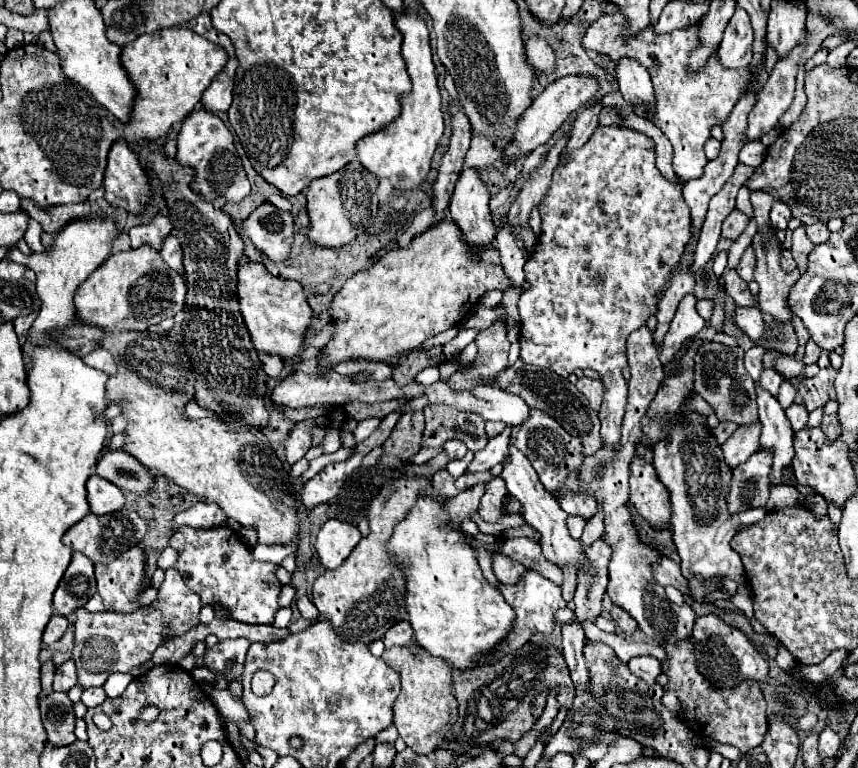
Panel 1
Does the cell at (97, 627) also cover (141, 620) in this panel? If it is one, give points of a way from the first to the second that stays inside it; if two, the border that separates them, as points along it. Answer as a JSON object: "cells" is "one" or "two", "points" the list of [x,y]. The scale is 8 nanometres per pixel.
{"cells":"one","points":[[104,632]]}

